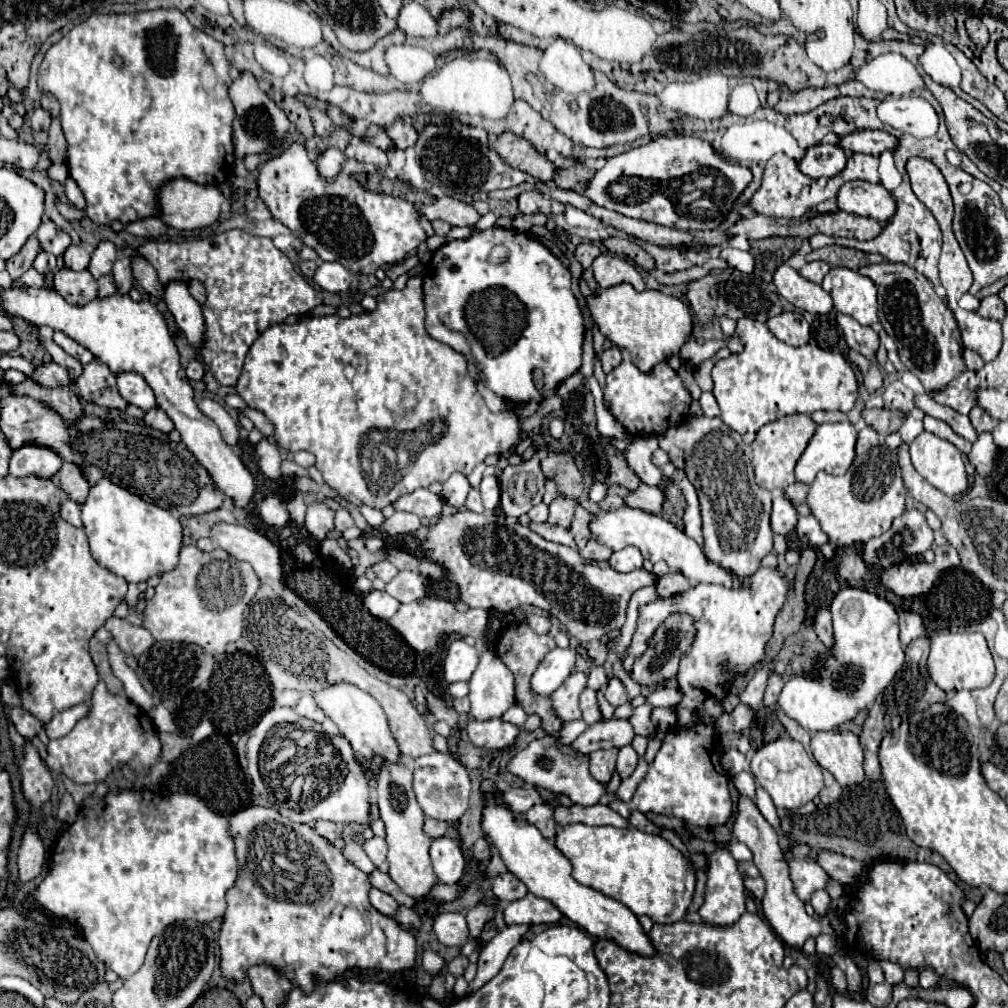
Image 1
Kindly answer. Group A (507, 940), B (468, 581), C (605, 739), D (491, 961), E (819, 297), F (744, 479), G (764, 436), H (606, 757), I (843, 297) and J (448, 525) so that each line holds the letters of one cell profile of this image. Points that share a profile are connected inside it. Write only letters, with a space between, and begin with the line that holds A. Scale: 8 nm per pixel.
A D
B J
C
E
F
G
H
I

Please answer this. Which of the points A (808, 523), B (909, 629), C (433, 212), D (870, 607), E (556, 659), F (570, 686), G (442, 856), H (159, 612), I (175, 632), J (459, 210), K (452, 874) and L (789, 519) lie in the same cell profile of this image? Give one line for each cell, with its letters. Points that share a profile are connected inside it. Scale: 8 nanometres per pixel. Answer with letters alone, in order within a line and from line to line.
A
B
C J
D
E
F
G K
H I
L

